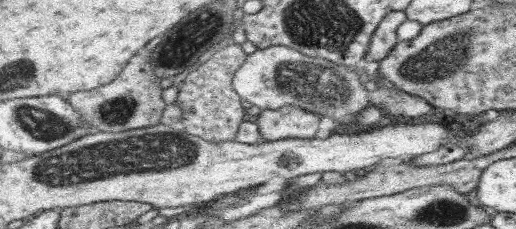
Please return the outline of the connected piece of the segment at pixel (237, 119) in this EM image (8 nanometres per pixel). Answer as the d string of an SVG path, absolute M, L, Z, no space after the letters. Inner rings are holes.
M231 44L213 51L206 63L181 83L180 97L177 101L183 107L182 124L188 131L212 141L234 141L237 139L241 125L245 122L246 107L244 99L235 89L238 70L246 63L249 54L242 44Z

